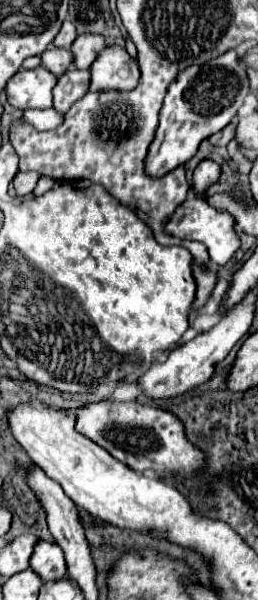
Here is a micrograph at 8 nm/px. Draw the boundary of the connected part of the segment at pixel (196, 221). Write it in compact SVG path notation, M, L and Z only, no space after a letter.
M188 197L184 203L180 203L178 209L172 213L170 221L164 225L164 231L180 239L194 239L194 241L204 243L210 255L210 263L214 265L224 265L240 247L238 235L234 231L234 217L230 213L212 209L206 203L206 199L200 199L200 197Z

